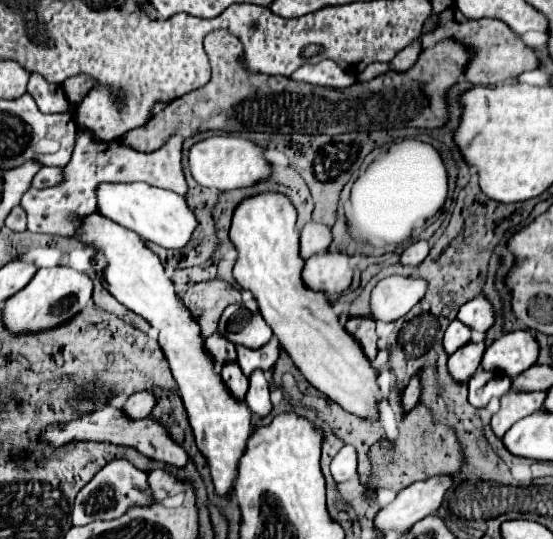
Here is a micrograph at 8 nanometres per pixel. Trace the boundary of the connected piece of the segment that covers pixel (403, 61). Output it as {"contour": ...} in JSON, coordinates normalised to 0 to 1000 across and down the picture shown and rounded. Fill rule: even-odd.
{"contour":[[[747,76],[740,87],[732,87],[729,95],[722,95],[722,98],[718,98],[718,106],[707,113],[711,132],[725,135],[725,132],[736,132],[740,124],[747,124],[747,113],[754,113],[754,109],[758,109],[761,95],[765,95],[761,80],[758,80],[758,76]]]}

